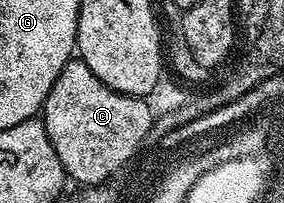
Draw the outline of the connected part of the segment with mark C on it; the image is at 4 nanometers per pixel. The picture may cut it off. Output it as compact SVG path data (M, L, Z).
M73 58L62 66L62 74L54 82L50 94L44 100L42 119L46 126L46 134L62 162L65 173L77 180L77 185L91 186L101 184L120 172L133 158L140 148L140 143L148 136L152 128L152 112L148 109L149 101L139 96L128 96L125 92L115 92L96 77L94 70L86 66L86 62Z

